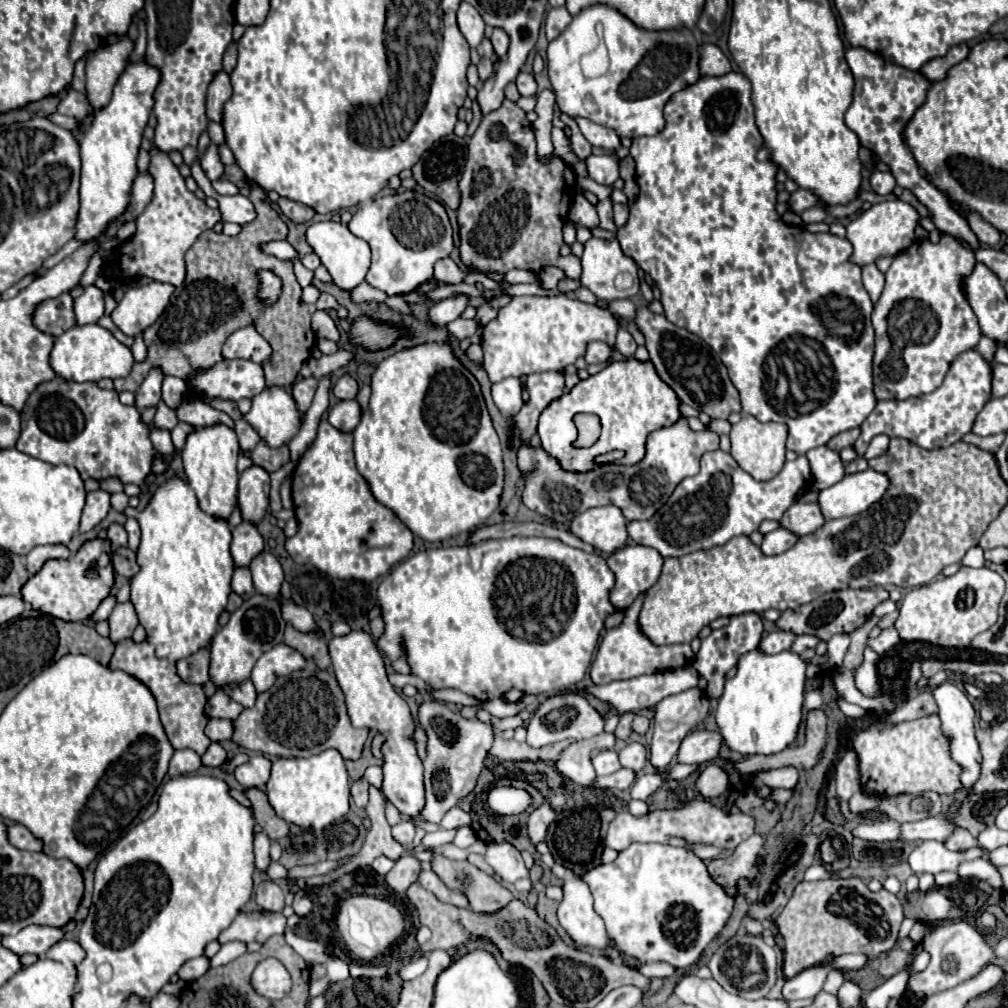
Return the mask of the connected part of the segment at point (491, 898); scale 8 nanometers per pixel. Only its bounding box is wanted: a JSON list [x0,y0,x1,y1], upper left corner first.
[432,855,514,913]

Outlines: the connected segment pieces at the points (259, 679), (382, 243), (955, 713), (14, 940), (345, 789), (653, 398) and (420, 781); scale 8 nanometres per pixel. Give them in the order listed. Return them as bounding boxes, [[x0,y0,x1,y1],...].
[[252,643,304,693],[348,191,454,295],[930,681,982,789],[2,925,64,957],[266,749,350,829],[538,357,680,471],[328,631,426,817]]

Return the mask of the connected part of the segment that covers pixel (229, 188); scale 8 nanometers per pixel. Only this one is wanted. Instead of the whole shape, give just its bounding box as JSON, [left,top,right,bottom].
[212,179,238,195]

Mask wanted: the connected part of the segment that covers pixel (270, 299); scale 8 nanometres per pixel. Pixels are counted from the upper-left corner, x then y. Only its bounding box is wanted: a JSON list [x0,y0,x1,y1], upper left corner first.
[256,269,282,307]

